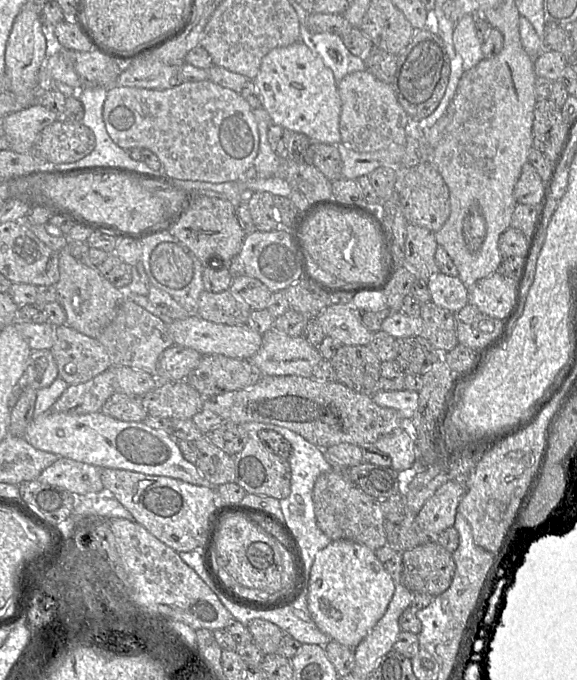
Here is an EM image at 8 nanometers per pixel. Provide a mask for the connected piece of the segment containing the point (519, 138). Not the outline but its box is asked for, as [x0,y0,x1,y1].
[431,1,538,288]

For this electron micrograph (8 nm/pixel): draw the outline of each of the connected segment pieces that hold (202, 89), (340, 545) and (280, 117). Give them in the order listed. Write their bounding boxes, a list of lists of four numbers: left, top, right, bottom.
[[103,80,259,183],[308,540,395,648],[253,41,341,145]]

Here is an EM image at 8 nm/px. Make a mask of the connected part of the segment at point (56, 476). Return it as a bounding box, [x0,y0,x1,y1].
[37,457,105,494]

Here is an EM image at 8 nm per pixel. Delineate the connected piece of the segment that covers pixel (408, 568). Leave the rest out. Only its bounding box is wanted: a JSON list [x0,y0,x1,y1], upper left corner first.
[401,541,454,596]

